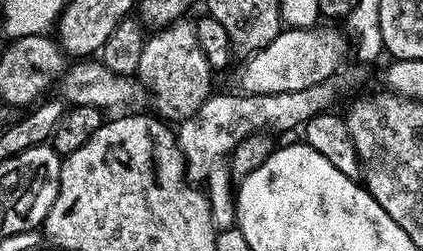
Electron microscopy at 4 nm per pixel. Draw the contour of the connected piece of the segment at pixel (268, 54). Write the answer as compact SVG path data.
M283 28L281 33L260 51L249 54L238 73L237 88L242 93L291 93L316 87L324 79L335 76L338 64L348 57L348 41L334 29Z

